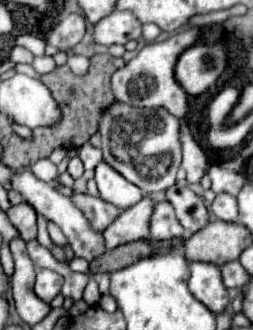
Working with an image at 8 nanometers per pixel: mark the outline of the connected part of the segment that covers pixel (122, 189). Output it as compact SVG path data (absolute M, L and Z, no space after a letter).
M100 163L96 167L96 185L100 191L100 197L114 207L120 207L122 211L136 205L144 195L142 191L126 181L118 171L114 171L108 163Z

